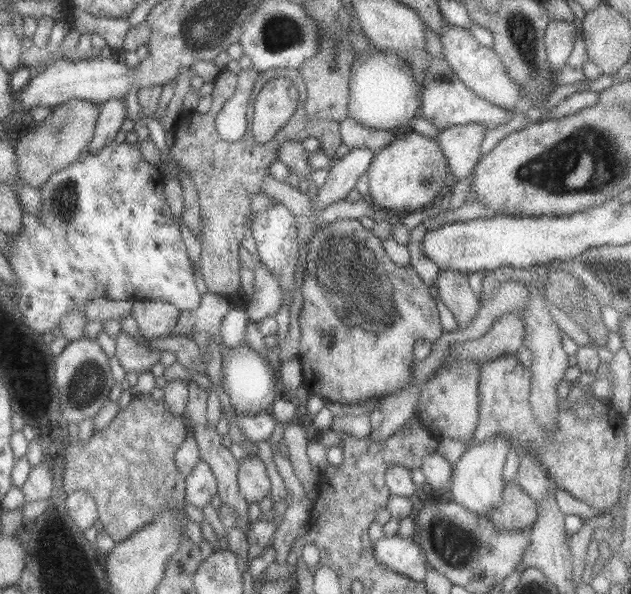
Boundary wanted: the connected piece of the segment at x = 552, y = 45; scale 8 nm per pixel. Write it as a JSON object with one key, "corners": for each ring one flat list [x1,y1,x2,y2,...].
{"corners":[[561,20,550,21,544,28,542,44,548,65,555,69,561,69,569,58,575,37,576,29,573,24]]}

